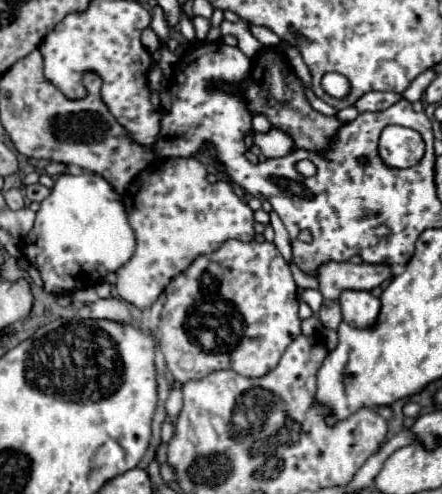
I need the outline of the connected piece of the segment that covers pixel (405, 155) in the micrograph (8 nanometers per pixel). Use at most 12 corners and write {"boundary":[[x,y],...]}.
{"boundary":[[404,126],[380,136],[390,168],[410,168],[424,156],[422,136]]}

